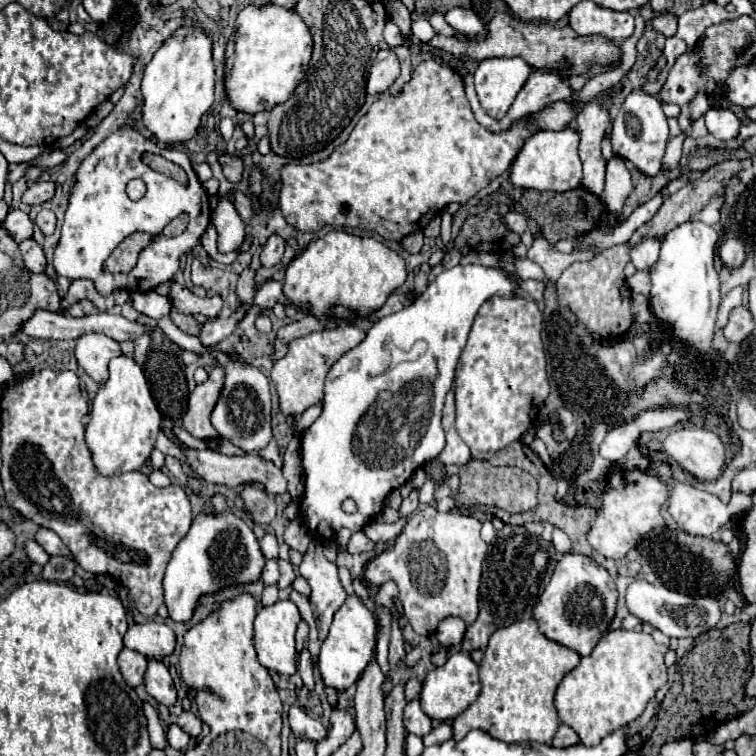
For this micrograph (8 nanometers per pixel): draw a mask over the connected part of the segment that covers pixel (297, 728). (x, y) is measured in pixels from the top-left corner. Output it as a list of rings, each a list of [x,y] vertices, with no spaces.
[[[298,706],[290,708],[290,728],[296,738],[308,738],[312,742],[320,742],[320,740],[328,738],[328,728],[318,718],[308,716]]]

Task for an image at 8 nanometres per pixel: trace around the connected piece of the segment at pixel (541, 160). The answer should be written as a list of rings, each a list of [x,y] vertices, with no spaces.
[[[564,128],[558,132],[552,130],[538,130],[528,138],[516,156],[512,170],[510,170],[510,182],[520,188],[532,188],[532,190],[554,190],[554,192],[566,192],[582,186],[582,162],[578,156],[578,144],[580,136],[574,128]]]

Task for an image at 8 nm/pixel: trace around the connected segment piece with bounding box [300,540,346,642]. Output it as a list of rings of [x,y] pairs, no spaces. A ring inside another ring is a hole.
[[[310,540],[310,546],[300,564],[300,576],[306,578],[312,588],[310,606],[318,622],[318,632],[320,632],[320,642],[322,642],[328,634],[334,612],[346,600],[346,592],[340,584],[336,564],[324,558],[320,540]]]

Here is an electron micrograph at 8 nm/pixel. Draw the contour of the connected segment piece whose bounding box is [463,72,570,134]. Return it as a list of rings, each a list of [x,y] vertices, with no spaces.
[[[532,72],[532,74],[530,74],[530,78],[528,78],[528,82],[526,82],[526,84],[522,86],[522,90],[518,92],[518,96],[516,96],[514,104],[510,106],[508,114],[506,114],[502,120],[494,120],[494,118],[492,118],[492,116],[488,116],[488,114],[482,110],[482,106],[478,104],[473,75],[467,74],[463,77],[463,80],[466,98],[468,98],[470,106],[472,106],[472,112],[474,112],[476,120],[478,120],[478,124],[482,124],[486,130],[490,130],[490,132],[494,132],[494,134],[500,134],[500,130],[508,130],[508,128],[512,128],[512,126],[514,126],[514,122],[524,120],[526,116],[530,116],[530,114],[536,114],[536,112],[544,110],[548,104],[554,104],[554,102],[566,100],[566,98],[570,96],[570,88],[564,84],[564,78],[562,78],[560,74],[556,74],[556,72]]]

